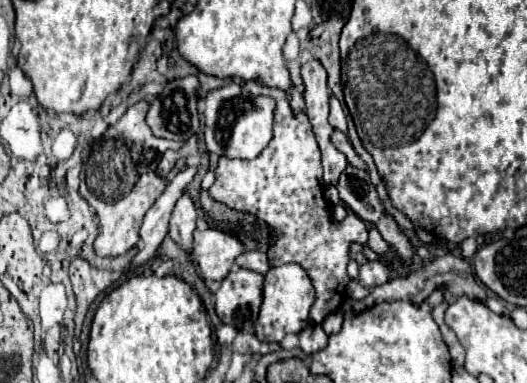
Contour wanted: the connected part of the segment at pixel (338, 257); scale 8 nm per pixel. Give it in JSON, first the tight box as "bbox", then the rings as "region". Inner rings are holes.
{"bbox":[209,81,367,323],"region":[[[247,81],[243,85],[251,95],[269,95],[275,99],[273,111],[273,139],[255,159],[229,159],[221,157],[215,169],[215,183],[209,187],[209,195],[243,213],[251,213],[265,221],[275,231],[275,245],[269,247],[269,265],[297,263],[309,275],[315,287],[315,303],[311,307],[311,323],[321,323],[329,313],[335,313],[347,299],[347,275],[349,247],[351,243],[367,243],[365,223],[349,211],[343,221],[333,219],[333,211],[323,197],[323,167],[321,151],[311,131],[311,123],[305,113],[295,113],[289,105],[285,91],[257,85]]]}

